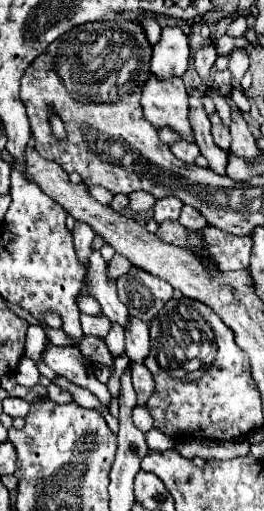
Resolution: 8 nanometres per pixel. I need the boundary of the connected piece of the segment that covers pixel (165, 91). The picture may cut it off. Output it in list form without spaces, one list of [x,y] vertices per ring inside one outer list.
[[[150,75],[142,93],[142,109],[144,117],[156,129],[168,127],[184,141],[194,143],[194,133],[188,121],[188,107],[188,93],[182,79],[172,77],[168,81],[158,81],[154,75]]]

